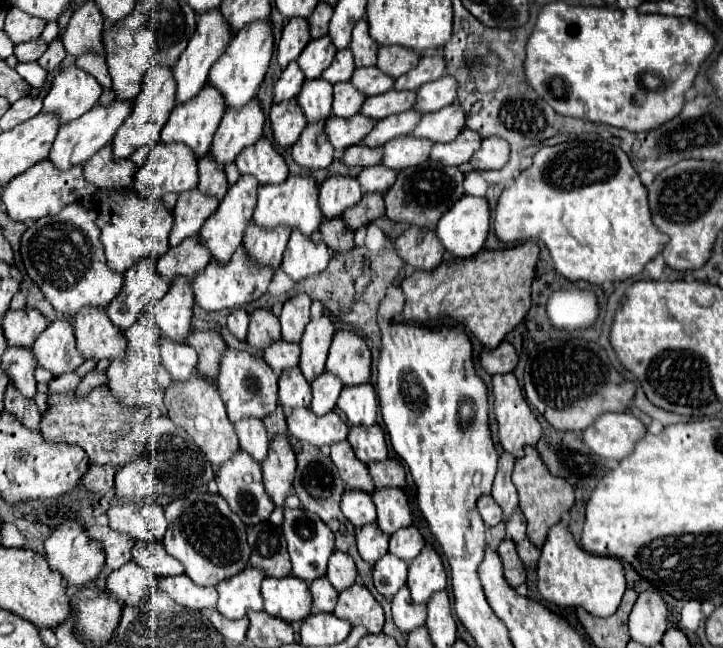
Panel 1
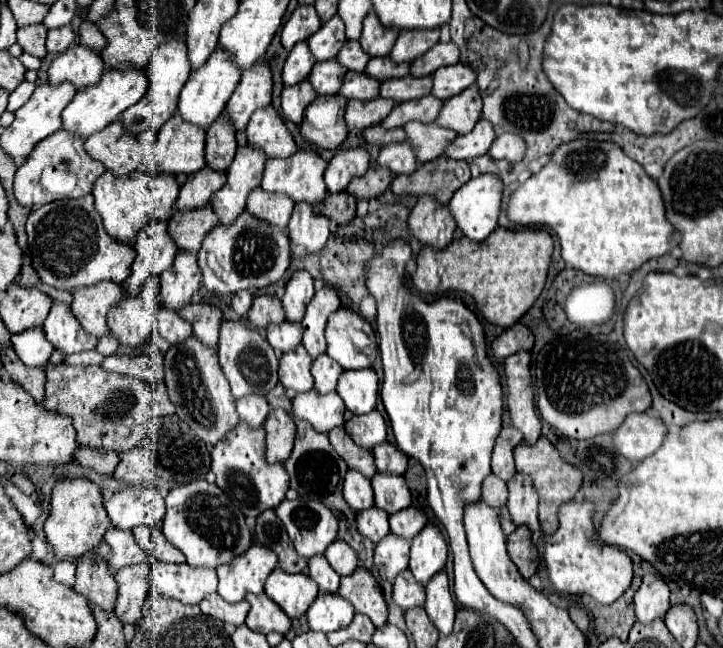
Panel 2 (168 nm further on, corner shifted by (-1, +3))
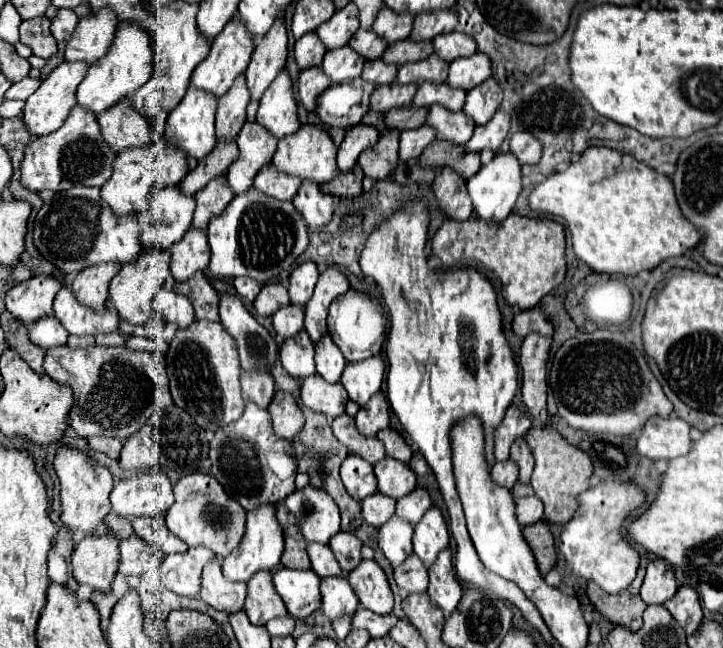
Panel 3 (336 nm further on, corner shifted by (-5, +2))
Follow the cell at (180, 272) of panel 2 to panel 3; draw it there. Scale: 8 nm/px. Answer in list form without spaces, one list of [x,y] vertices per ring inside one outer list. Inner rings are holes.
[[[189,228],[187,234],[171,248],[171,274],[175,280],[187,280],[197,270],[205,270],[209,264],[209,242],[207,232]]]

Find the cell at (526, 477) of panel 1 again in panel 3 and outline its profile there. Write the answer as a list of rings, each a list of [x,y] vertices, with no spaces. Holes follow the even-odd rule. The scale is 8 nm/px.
[[[533,426],[525,440],[533,448],[535,454],[535,470],[531,476],[531,486],[535,494],[545,504],[545,520],[553,524],[565,524],[573,518],[577,510],[577,496],[589,488],[589,478],[593,474],[593,462],[591,458],[577,446],[569,444],[555,428],[551,426]]]

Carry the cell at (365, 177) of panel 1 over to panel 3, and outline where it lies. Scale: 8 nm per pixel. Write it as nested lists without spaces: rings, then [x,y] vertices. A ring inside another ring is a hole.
[[[423,124],[415,130],[403,130],[401,132],[401,148],[399,156],[403,162],[421,156],[421,152],[435,140],[435,130],[429,124]]]

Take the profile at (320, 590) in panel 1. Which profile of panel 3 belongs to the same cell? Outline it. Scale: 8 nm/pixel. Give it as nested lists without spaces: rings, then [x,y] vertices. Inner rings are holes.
[[[307,542],[307,554],[311,558],[313,570],[317,576],[325,578],[325,576],[335,576],[341,574],[339,562],[335,558],[335,554],[329,550],[327,544],[315,544],[315,542]]]

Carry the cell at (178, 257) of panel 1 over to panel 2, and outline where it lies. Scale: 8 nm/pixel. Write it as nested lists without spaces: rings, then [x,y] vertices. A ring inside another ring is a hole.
[[[207,205],[207,209],[199,209],[199,213],[187,213],[187,217],[175,211],[169,221],[169,235],[179,251],[195,255],[201,249],[201,243],[207,237],[207,233],[211,233],[217,225],[219,221],[215,221],[211,205]]]

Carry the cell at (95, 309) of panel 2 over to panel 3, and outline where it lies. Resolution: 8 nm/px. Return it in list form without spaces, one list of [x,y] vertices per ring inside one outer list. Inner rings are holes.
[[[107,262],[99,266],[87,266],[85,270],[77,272],[71,288],[73,294],[83,302],[85,306],[91,306],[93,310],[103,310],[107,302],[107,290],[111,278],[119,272],[121,264],[119,262]]]

